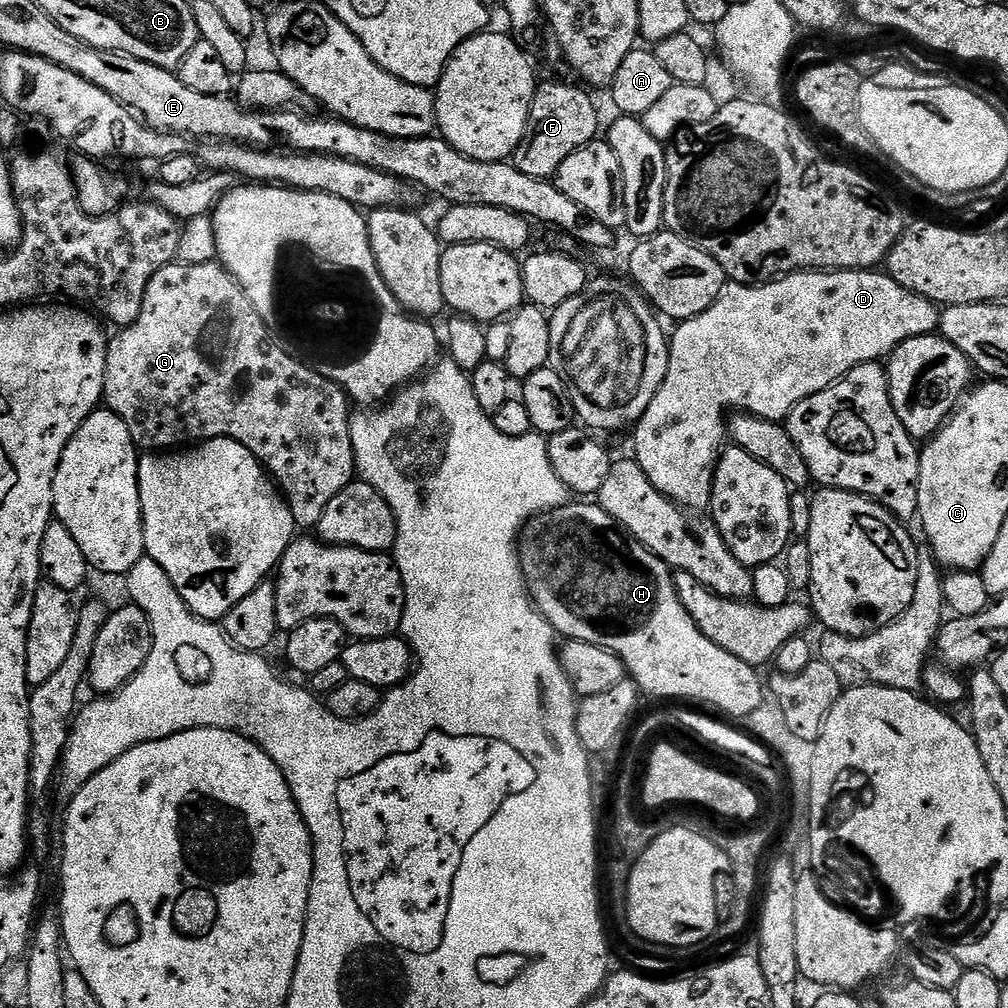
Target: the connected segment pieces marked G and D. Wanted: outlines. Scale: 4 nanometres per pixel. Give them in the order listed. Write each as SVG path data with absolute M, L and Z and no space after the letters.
M173 262L165 268L160 268L150 278L150 286L146 286L146 298L142 302L142 310L138 318L130 326L119 329L109 339L106 354L106 378L104 379L104 399L107 411L118 414L126 422L126 430L130 430L130 438L137 449L147 450L152 454L160 454L165 450L176 450L181 446L192 446L197 442L213 440L214 438L230 438L237 440L254 458L264 465L267 475L278 485L279 491L288 502L288 508L297 529L315 529L318 518L322 518L322 510L334 498L334 494L342 491L346 485L353 483L356 476L356 451L352 445L352 425L350 423L350 401L348 393L339 388L332 380L327 380L322 374L309 368L302 360L296 359L275 336L268 331L262 322L258 310L246 298L242 286L219 262L210 264L181 264Z
M813 270L810 272L790 272L787 276L769 280L763 284L738 284L725 283L720 296L702 314L698 314L689 320L681 320L675 325L676 333L671 333L668 345L668 365L666 366L666 378L662 378L662 386L658 386L658 394L646 406L646 414L634 426L636 432L636 453L634 459L638 466L650 478L650 482L668 500L680 505L685 510L692 508L707 509L712 503L712 483L716 473L716 461L720 459L722 449L726 444L726 417L735 410L740 414L757 416L763 420L777 422L787 421L789 414L810 394L818 394L826 390L836 380L840 380L854 366L880 362L896 349L902 342L919 336L931 336L939 329L941 309L932 301L898 286L894 278L890 278L880 270L853 270L851 272L837 272L835 270Z

